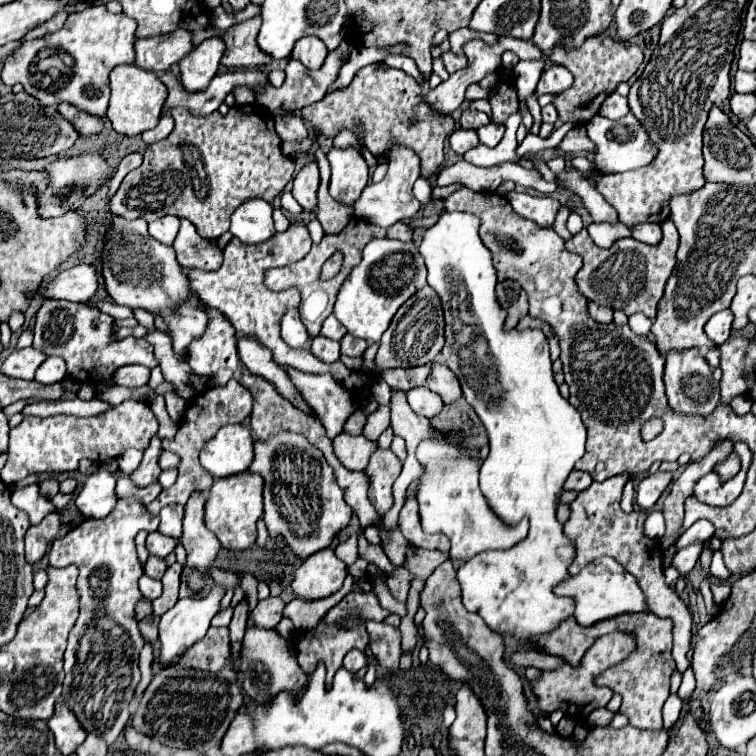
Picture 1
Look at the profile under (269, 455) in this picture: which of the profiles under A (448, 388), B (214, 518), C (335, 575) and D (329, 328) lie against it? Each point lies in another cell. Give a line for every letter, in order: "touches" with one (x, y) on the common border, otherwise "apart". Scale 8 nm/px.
A: apart
B: touches (262, 489)
C: touches (315, 551)
D: apart

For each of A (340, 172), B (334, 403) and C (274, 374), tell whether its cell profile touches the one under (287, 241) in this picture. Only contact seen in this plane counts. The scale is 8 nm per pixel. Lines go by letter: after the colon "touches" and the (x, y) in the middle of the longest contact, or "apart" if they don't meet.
A: apart
B: touches (330, 375)
C: touches (264, 346)

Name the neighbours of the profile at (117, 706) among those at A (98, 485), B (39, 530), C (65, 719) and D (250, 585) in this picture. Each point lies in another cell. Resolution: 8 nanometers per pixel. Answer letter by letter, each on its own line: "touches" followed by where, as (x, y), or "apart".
A: touches (106, 516)
B: touches (59, 538)
C: touches (74, 714)
D: apart

